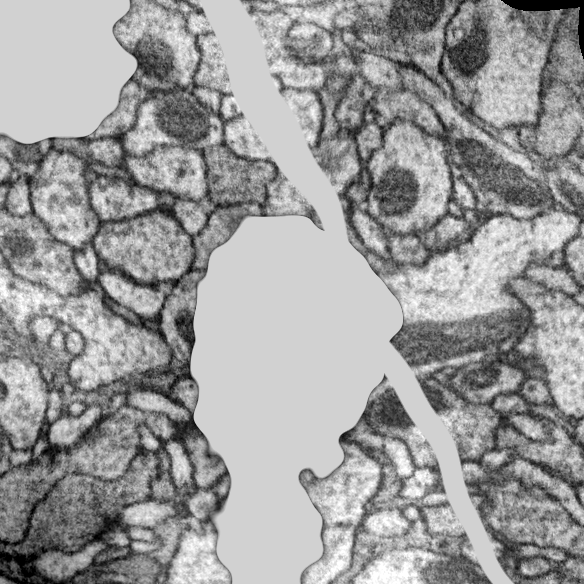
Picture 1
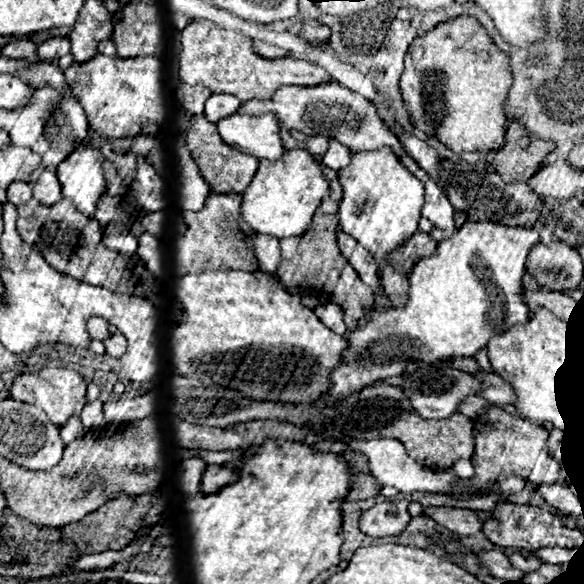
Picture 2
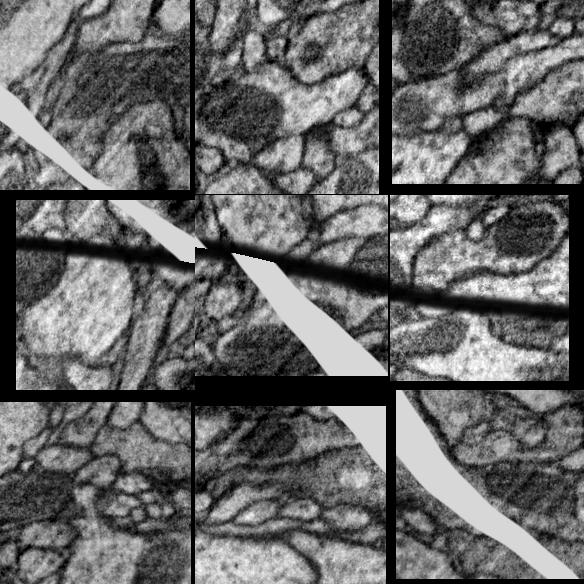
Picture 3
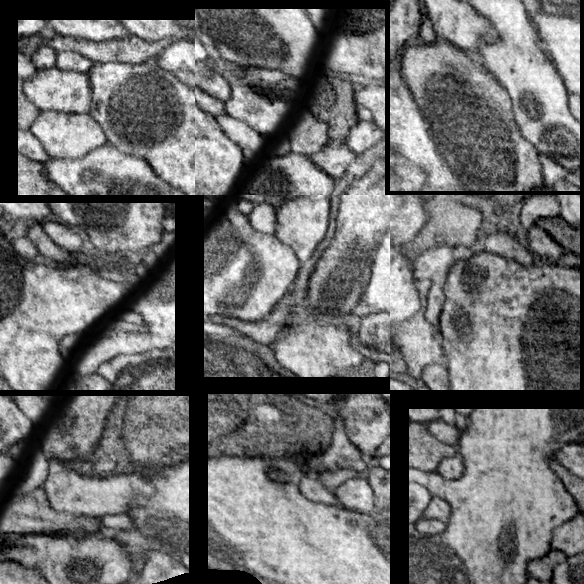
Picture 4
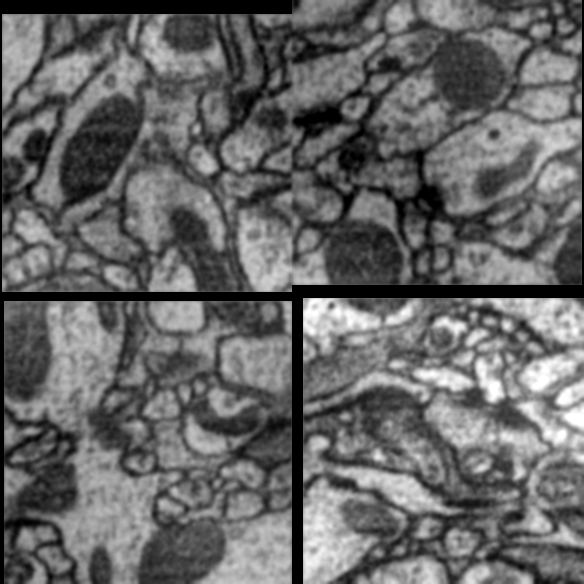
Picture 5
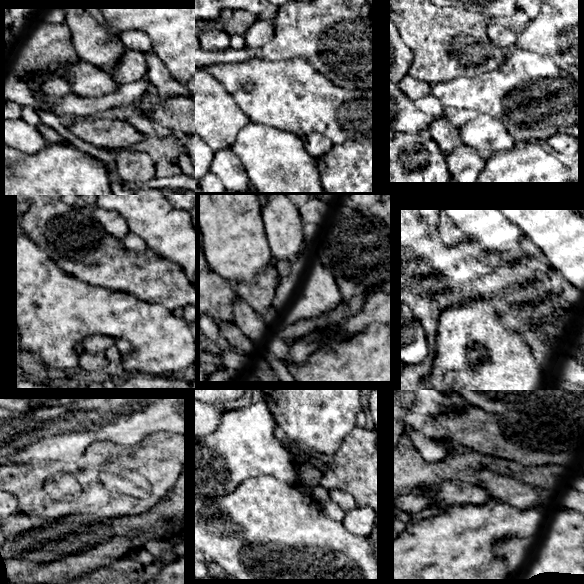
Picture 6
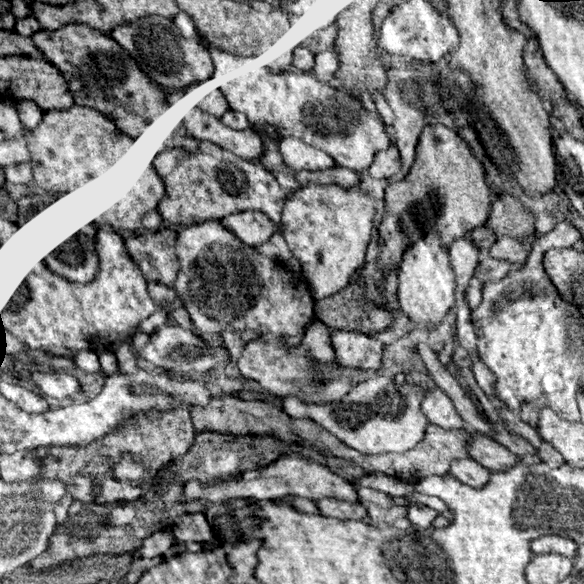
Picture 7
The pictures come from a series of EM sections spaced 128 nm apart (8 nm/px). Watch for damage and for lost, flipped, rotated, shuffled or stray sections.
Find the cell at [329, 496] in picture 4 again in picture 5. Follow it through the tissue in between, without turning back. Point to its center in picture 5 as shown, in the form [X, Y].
[276, 502]

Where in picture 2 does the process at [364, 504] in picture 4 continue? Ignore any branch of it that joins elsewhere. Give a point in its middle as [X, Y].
[216, 477]

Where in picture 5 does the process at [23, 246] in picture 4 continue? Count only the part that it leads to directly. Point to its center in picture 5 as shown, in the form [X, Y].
[574, 208]

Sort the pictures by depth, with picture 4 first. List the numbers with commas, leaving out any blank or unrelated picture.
4, 5, 7, 3, 6, 2, 1

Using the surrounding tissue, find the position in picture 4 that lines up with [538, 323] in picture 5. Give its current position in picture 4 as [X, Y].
[59, 340]

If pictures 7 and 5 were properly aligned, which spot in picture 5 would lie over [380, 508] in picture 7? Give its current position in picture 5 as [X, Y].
[216, 503]

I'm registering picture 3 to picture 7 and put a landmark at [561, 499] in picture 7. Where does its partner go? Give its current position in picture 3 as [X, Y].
[23, 490]

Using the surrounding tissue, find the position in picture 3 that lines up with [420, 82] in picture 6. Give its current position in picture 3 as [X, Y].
[355, 91]

